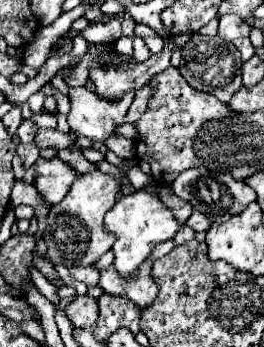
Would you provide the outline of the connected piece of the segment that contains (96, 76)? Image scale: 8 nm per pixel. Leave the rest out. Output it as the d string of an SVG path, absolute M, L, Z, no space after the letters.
M177 34L171 38L171 44L165 46L159 54L153 54L147 62L139 62L134 56L131 36L121 36L115 44L115 50L127 58L125 66L119 70L113 68L95 68L91 72L91 80L95 84L95 94L101 98L123 96L129 90L143 88L155 74L169 68L173 48L183 48L191 36Z

